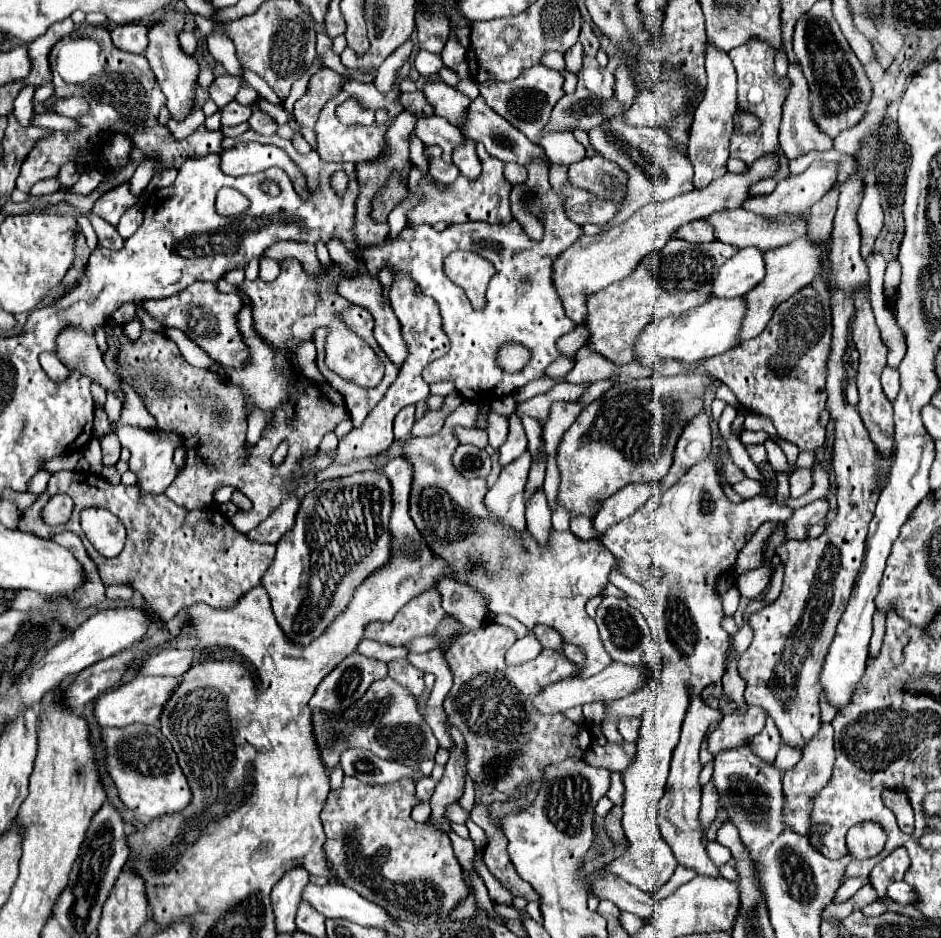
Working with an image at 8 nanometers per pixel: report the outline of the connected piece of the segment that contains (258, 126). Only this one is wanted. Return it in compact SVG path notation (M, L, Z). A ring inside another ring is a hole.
M259 108L253 110L253 114L251 114L251 118L247 122L259 134L275 134L275 130L277 130L277 124L273 122L273 118L269 114L261 112Z

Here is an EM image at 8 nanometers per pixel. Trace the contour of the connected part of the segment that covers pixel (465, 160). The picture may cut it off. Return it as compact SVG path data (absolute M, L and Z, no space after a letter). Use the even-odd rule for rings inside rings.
M465 137L465 144L453 152L453 164L461 170L461 174L469 180L481 174L481 163L476 154L476 144Z

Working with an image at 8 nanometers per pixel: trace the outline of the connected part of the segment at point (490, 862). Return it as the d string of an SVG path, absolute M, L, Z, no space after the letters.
M479 804L471 810L471 820L481 826L485 830L487 836L487 846L483 852L483 860L485 866L489 868L489 872L513 894L513 896L523 896L527 900L539 900L537 892L525 882L521 880L521 876L515 872L515 866L509 862L507 856L507 842L505 842L505 834L501 830L497 830L487 816L487 806Z

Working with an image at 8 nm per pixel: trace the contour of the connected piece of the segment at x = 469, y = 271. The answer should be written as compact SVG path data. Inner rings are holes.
M457 250L445 260L447 276L465 290L473 308L483 310L487 306L485 290L489 280L495 276L495 268L475 252Z

